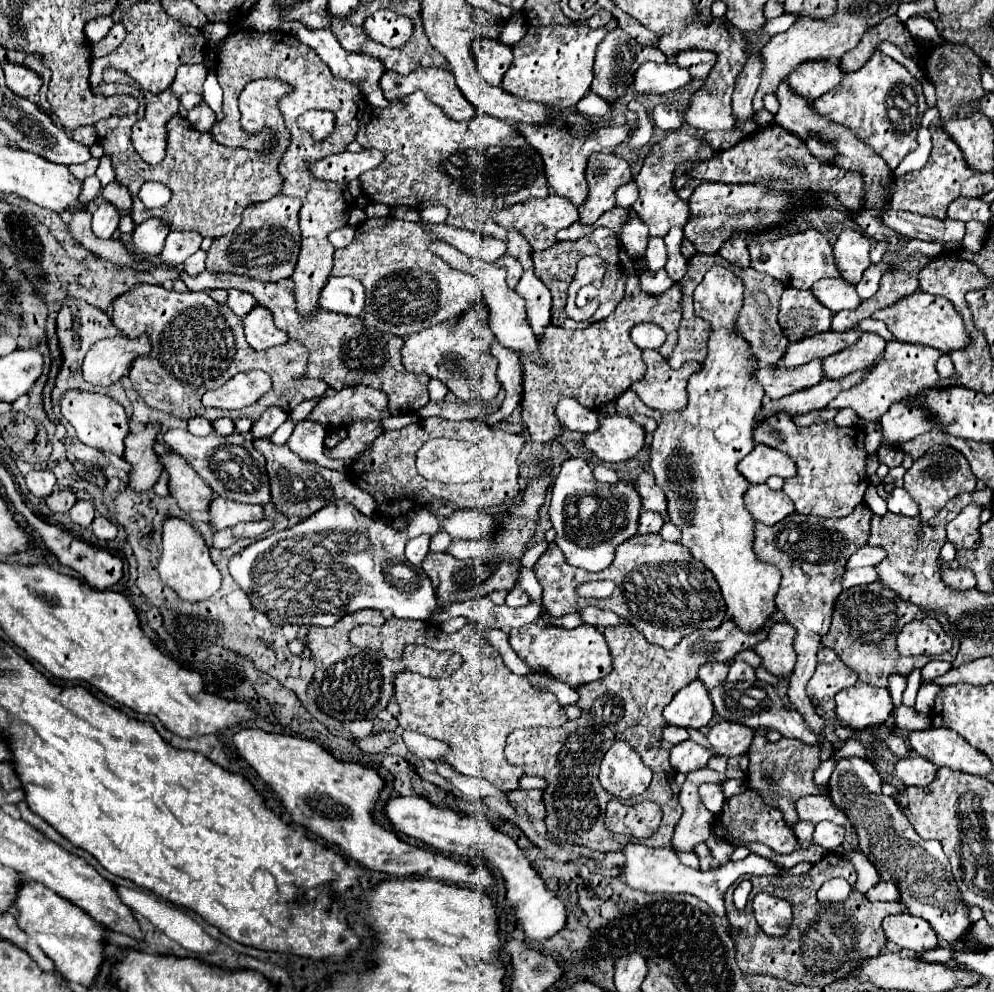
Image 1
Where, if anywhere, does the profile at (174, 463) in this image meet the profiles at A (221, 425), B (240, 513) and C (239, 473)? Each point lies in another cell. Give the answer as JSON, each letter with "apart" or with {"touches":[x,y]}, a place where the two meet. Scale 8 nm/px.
{"A":"apart","B":{"touches":[209,504]},"C":{"touches":[195,471]}}

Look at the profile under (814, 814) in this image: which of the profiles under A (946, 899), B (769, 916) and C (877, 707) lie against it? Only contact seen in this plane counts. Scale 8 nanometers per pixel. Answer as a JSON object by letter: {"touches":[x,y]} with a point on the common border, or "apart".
{"A":{"touches":[838,808]},"B":"apart","C":"apart"}

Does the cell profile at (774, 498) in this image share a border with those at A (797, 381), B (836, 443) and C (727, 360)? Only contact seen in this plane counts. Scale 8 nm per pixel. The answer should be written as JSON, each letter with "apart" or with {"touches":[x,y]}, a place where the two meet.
{"A":"apart","B":{"touches":[789,498]},"C":{"touches":[746,506]}}

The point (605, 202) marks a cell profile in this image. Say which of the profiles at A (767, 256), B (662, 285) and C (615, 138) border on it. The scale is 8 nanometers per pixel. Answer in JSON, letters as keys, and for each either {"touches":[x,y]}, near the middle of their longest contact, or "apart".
{"A":"apart","B":"apart","C":{"touches":[585,173]}}

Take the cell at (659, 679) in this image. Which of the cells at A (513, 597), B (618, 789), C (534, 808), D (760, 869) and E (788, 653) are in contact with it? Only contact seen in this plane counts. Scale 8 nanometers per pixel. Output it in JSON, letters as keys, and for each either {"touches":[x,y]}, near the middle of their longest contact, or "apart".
{"A":"apart","B":{"touches":[634,751]},"C":{"touches":[544,804]},"D":{"touches":[644,845]},"E":{"touches":[767,635]}}

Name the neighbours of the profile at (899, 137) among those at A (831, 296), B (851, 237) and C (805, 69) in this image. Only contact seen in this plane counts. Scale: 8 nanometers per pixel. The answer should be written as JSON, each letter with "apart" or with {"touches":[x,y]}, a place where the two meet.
{"A":"apart","B":"apart","C":{"touches":[830,90]}}

